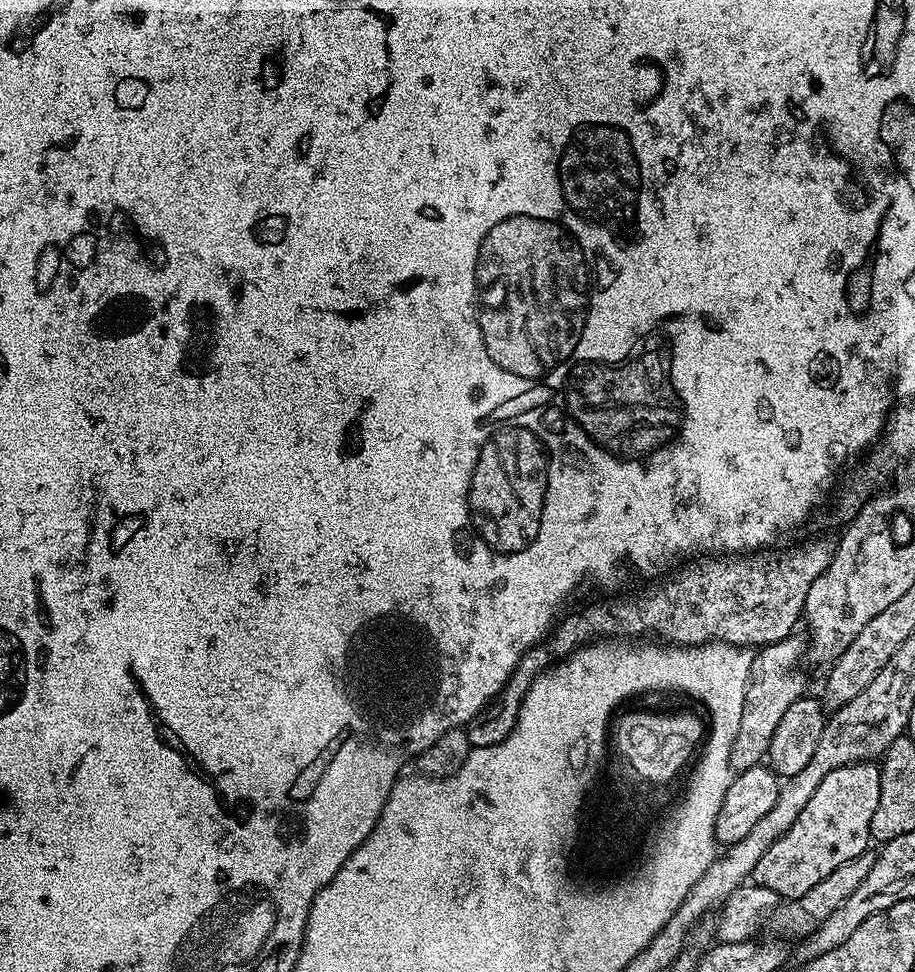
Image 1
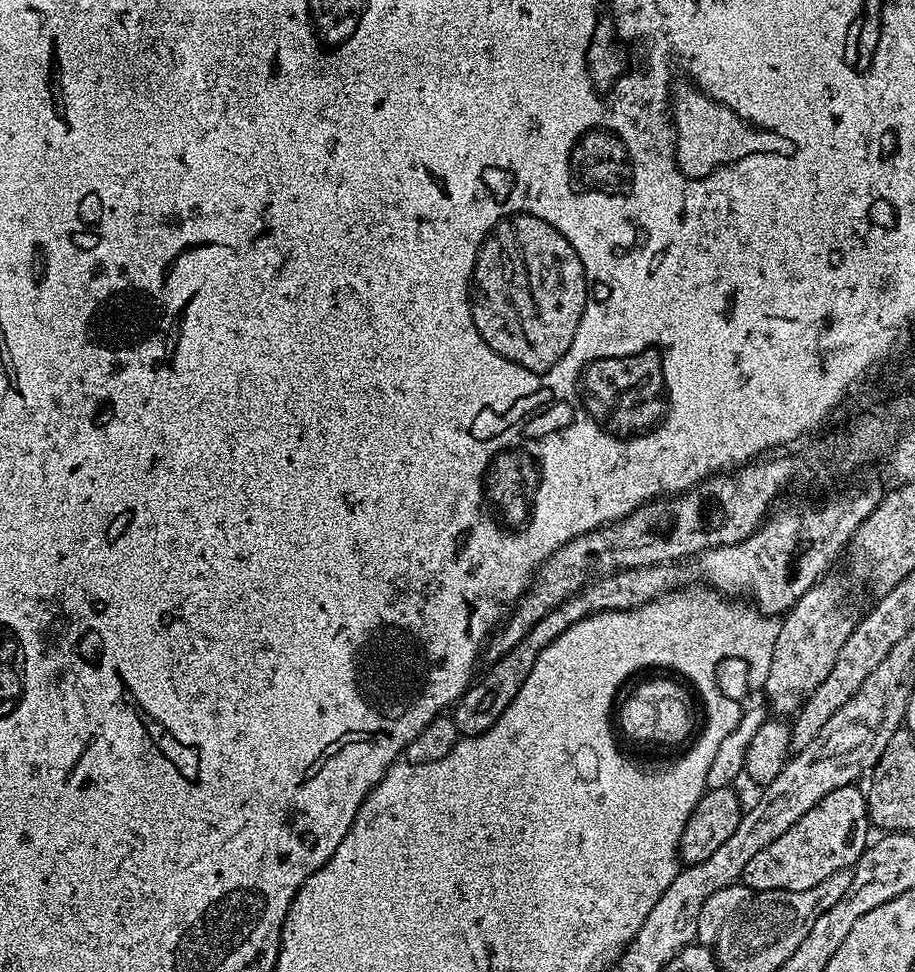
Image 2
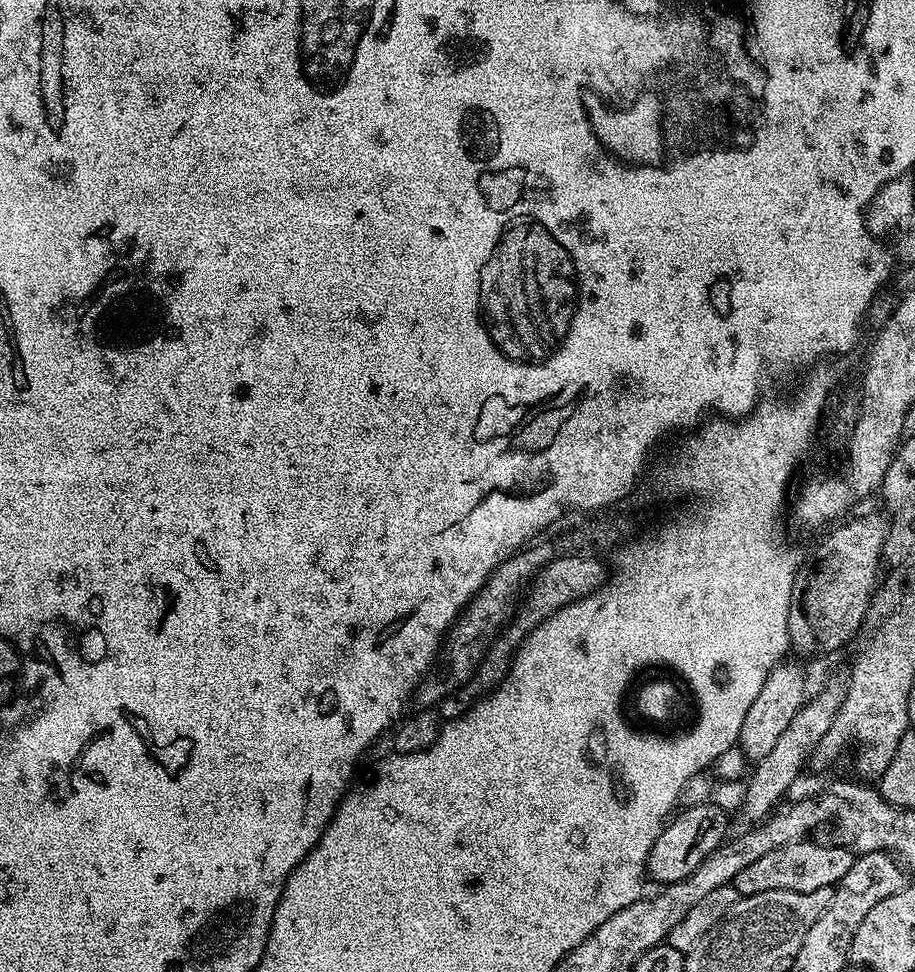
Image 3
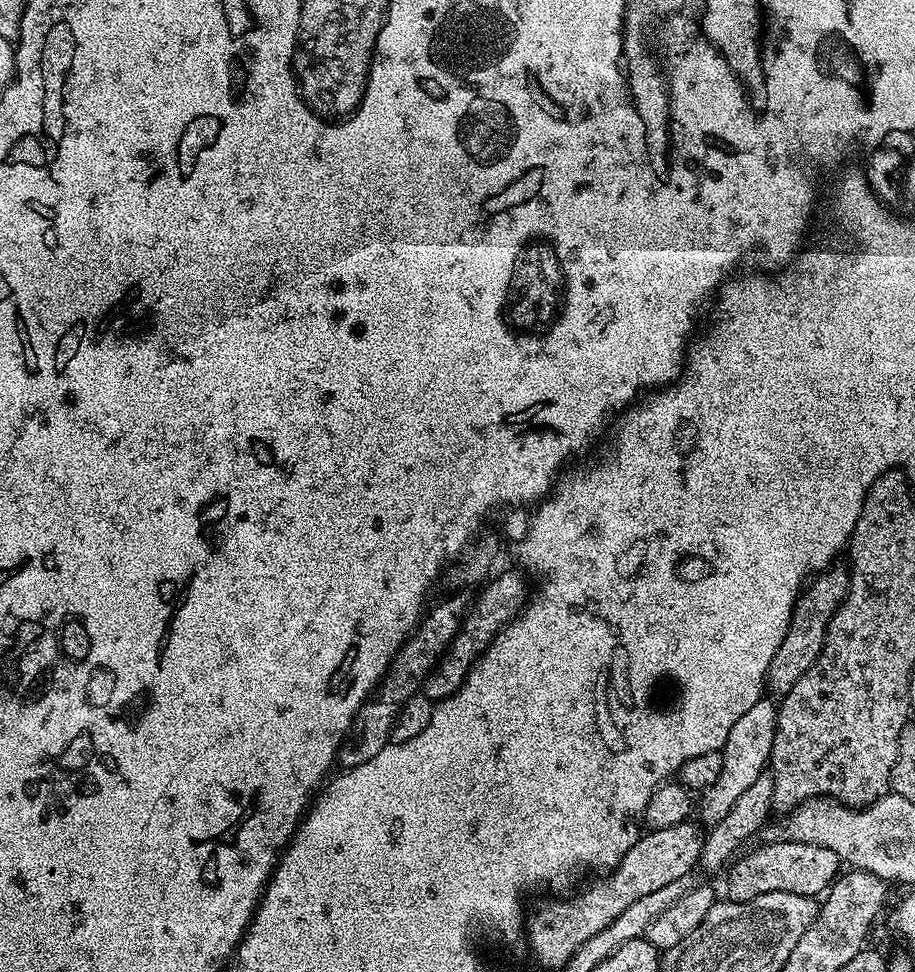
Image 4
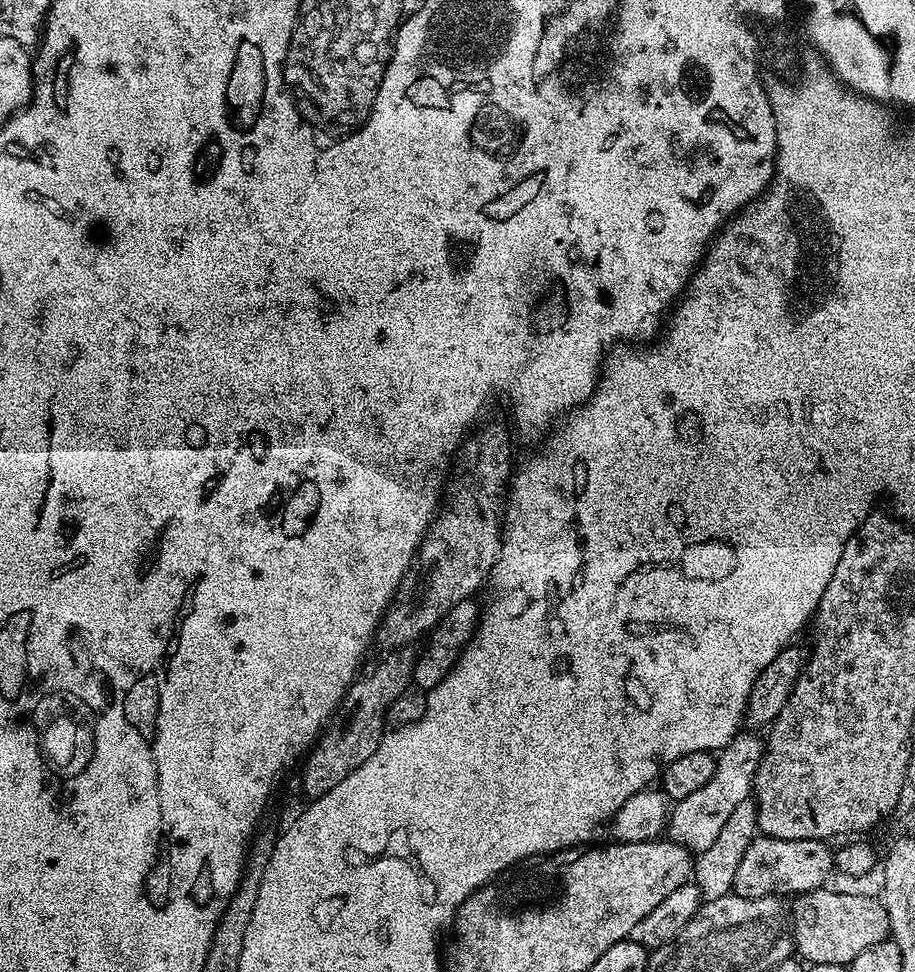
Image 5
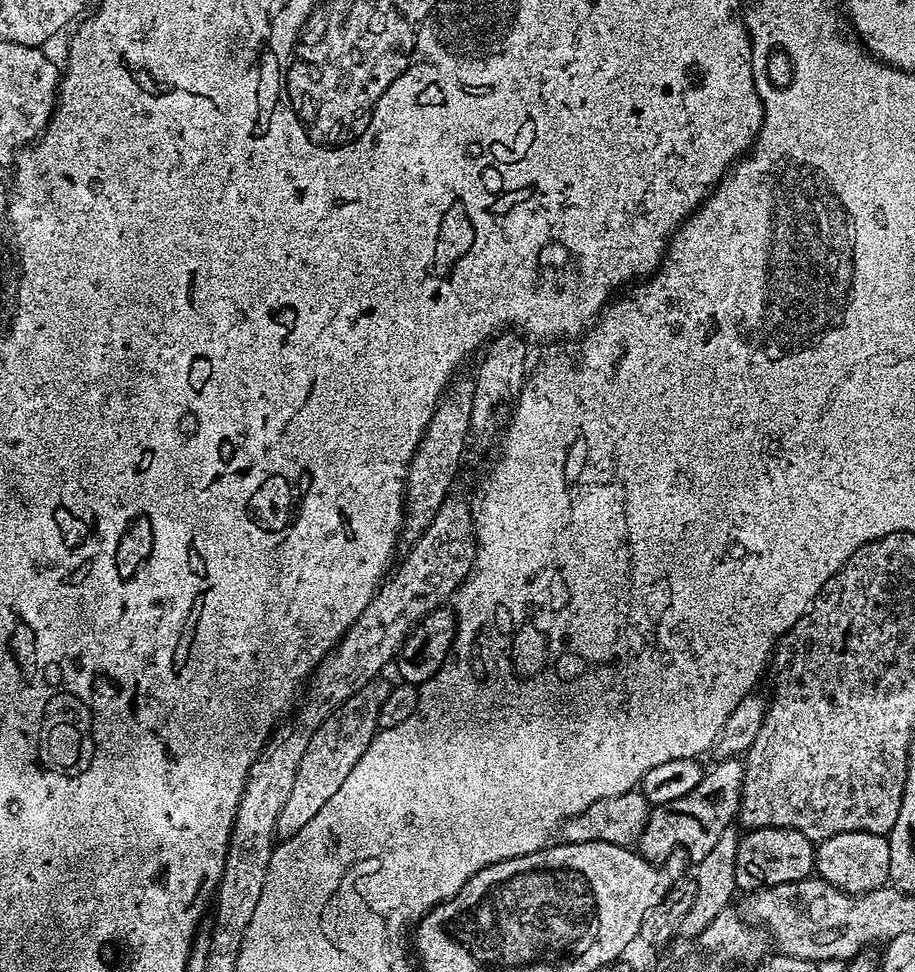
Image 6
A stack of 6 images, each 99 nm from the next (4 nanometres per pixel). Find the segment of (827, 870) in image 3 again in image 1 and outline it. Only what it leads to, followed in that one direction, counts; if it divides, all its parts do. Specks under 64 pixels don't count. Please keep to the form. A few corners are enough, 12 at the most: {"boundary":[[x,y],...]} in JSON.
{"boundary":[[876,762],[830,770],[751,879],[784,900],[869,851]]}

